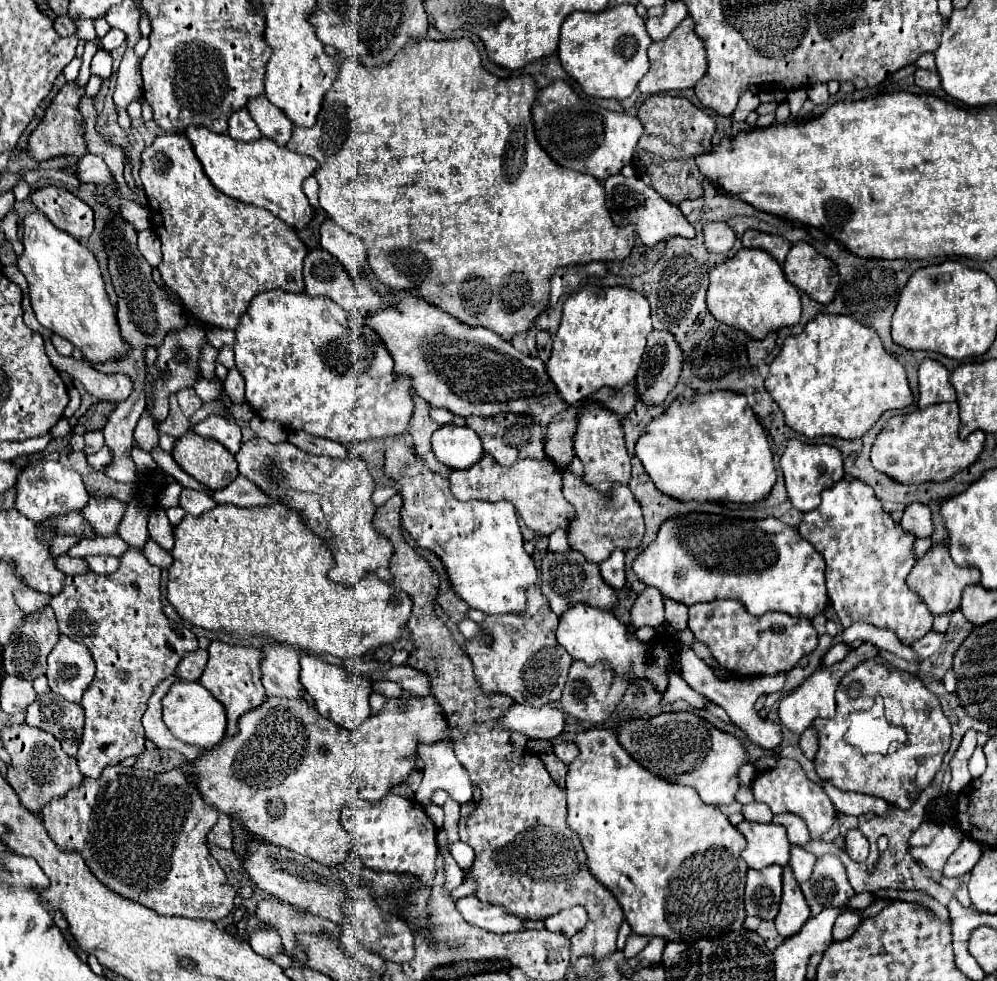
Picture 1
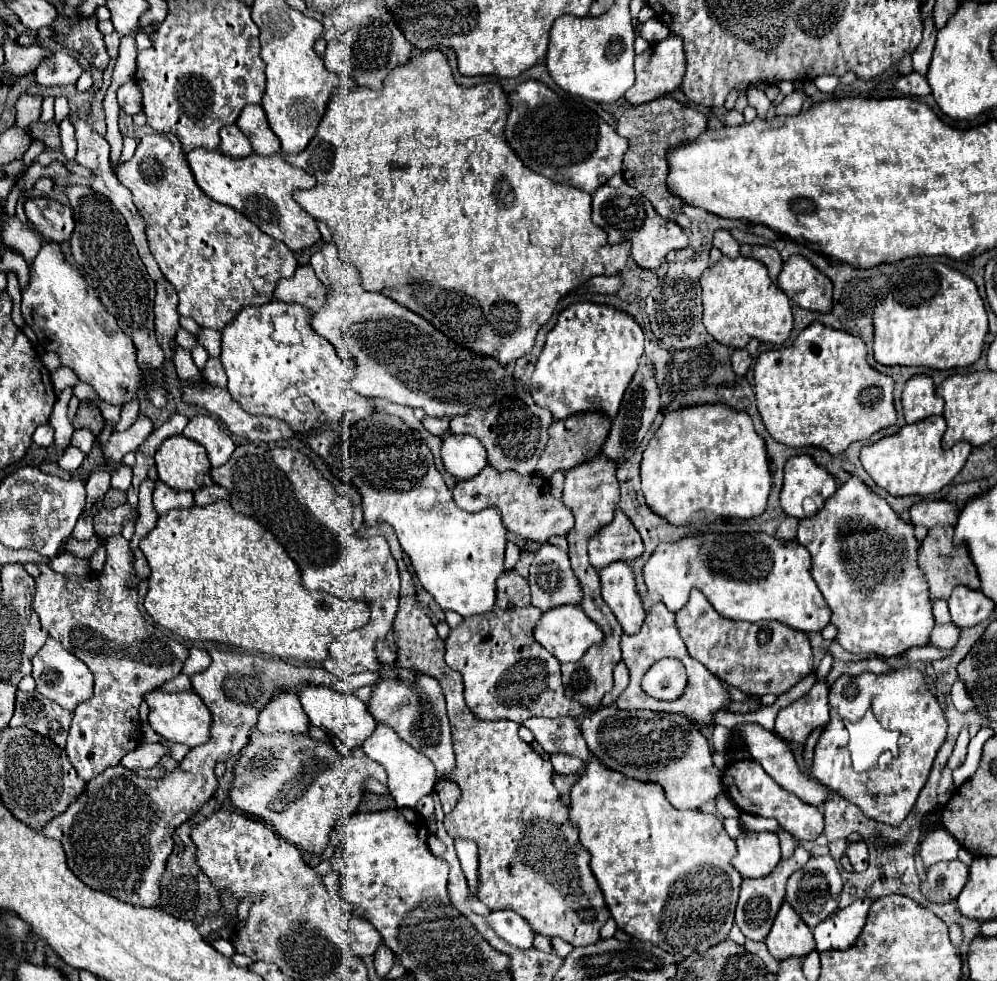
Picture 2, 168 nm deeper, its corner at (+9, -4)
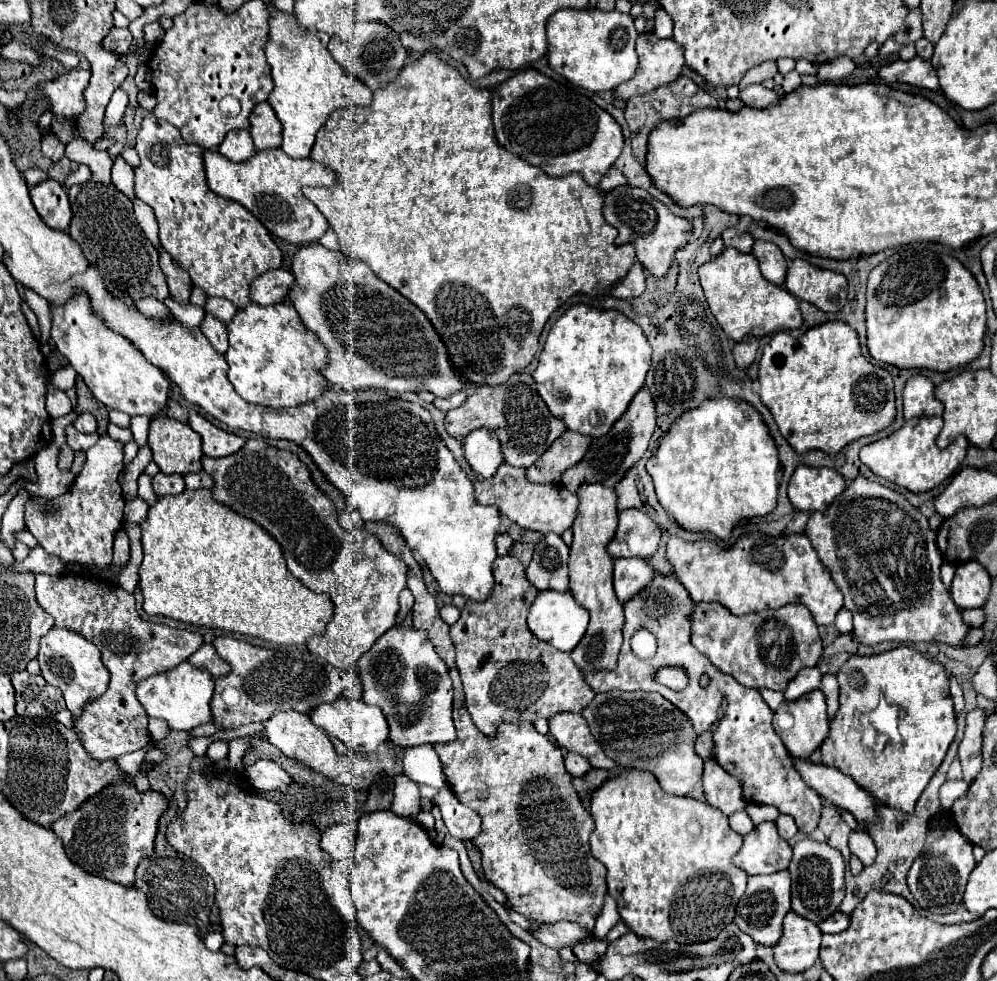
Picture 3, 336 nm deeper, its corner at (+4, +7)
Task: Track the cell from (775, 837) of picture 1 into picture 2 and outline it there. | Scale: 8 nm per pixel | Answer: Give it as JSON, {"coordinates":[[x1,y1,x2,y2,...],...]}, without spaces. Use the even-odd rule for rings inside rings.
{"coordinates":[[744,831,738,839,738,855,732,859,734,869,746,877,766,877,780,861,780,845,776,833]]}

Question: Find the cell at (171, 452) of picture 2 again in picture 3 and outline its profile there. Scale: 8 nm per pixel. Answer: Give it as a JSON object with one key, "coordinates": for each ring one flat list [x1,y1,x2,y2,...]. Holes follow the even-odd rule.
{"coordinates":[[167,416,151,420,149,446,153,450,153,462,165,474,189,474,201,472,201,440,199,434]]}

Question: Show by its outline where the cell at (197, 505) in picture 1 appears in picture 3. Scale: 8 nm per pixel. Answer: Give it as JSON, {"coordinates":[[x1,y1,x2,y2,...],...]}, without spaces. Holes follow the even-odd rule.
{"coordinates":[[159,472,153,478,153,490,155,490,155,494,159,498,167,496,167,494,181,494,185,490,185,480,179,474,163,474,163,472]]}

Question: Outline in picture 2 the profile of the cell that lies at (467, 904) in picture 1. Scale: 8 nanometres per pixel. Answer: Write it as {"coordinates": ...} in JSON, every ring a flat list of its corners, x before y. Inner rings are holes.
{"coordinates":[[492,911,486,915,486,921,490,921,490,927,510,945,520,949,530,949,534,945,534,929,528,925,524,917,520,917,514,911]]}

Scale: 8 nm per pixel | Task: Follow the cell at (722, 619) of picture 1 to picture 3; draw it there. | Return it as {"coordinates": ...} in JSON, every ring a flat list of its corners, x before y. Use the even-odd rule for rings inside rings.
{"coordinates":[[697,602,691,612,691,644,721,672,735,676,747,688,771,688,783,692,803,670,819,662,823,646,817,624,803,604,785,604,769,616,735,616,719,602]]}

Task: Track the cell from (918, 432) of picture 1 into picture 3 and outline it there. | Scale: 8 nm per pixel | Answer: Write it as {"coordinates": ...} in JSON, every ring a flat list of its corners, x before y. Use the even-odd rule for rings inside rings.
{"coordinates":[[911,418,907,420,899,430,895,430,891,436,881,438,877,442,871,442,861,448,861,462,873,470,873,474,903,486,911,492,927,492,935,486,939,486,945,478,949,478,965,460,969,440,965,436,959,436,953,444,949,444,945,450,937,448,935,438,939,436,943,428,943,418]]}

